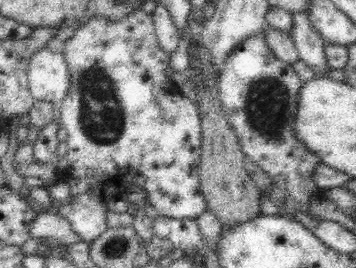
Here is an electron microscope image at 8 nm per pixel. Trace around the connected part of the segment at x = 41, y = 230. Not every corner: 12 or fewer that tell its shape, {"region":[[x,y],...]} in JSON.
{"region":[[34,215],[29,237],[50,237],[66,245],[80,241],[63,216]]}

